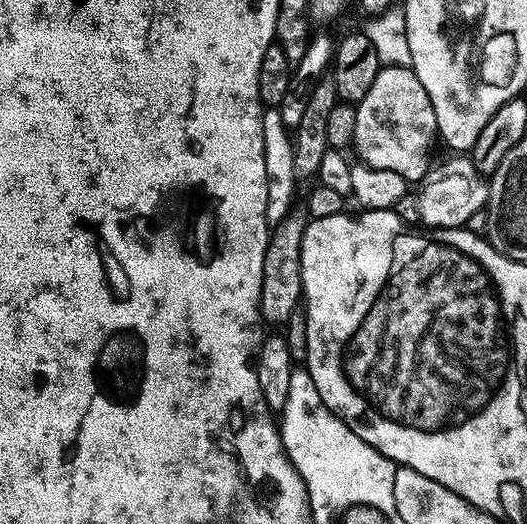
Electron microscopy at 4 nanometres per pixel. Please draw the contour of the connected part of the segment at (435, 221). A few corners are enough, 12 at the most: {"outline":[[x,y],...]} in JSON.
{"outline":[[471,157],[433,165],[416,194],[425,227],[454,230],[488,204]]}

